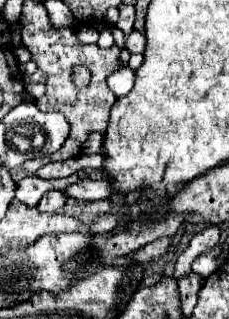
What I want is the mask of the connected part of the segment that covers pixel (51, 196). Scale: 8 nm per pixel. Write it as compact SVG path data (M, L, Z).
M47 191L47 193L41 197L37 209L39 209L39 211L47 211L47 213L63 213L65 201L67 201L67 199L63 197L61 191Z

